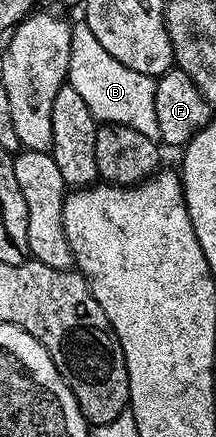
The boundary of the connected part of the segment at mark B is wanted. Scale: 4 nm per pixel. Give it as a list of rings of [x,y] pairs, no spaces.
[[[86,21],[76,22],[71,28],[69,41],[69,85],[77,89],[77,94],[89,105],[89,113],[100,124],[116,123],[129,125],[129,129],[137,129],[137,133],[145,133],[145,137],[159,139],[157,129],[157,101],[155,100],[156,80],[145,73],[137,73],[137,69],[129,69],[117,61],[97,37],[93,37],[93,29],[89,29]]]

